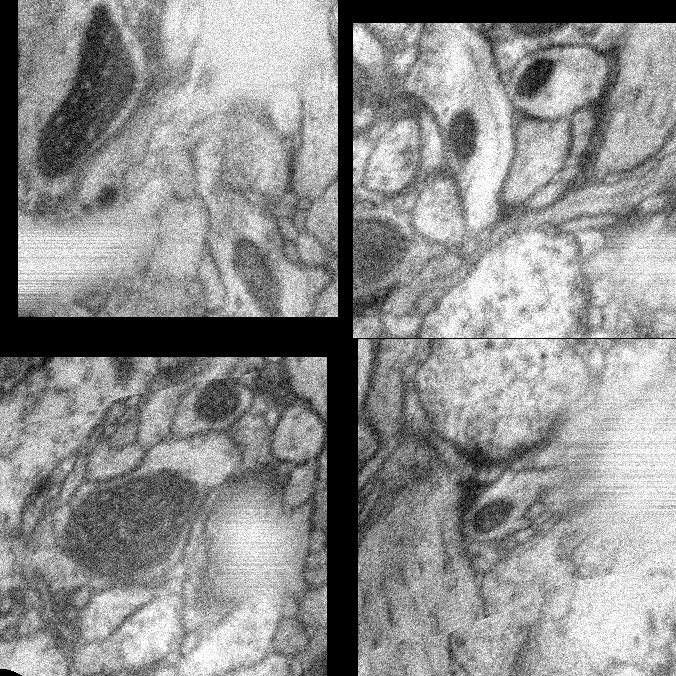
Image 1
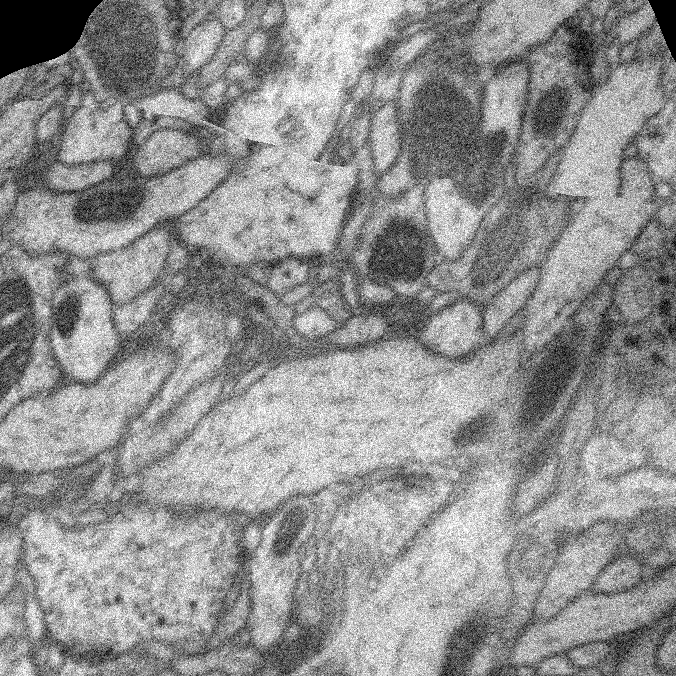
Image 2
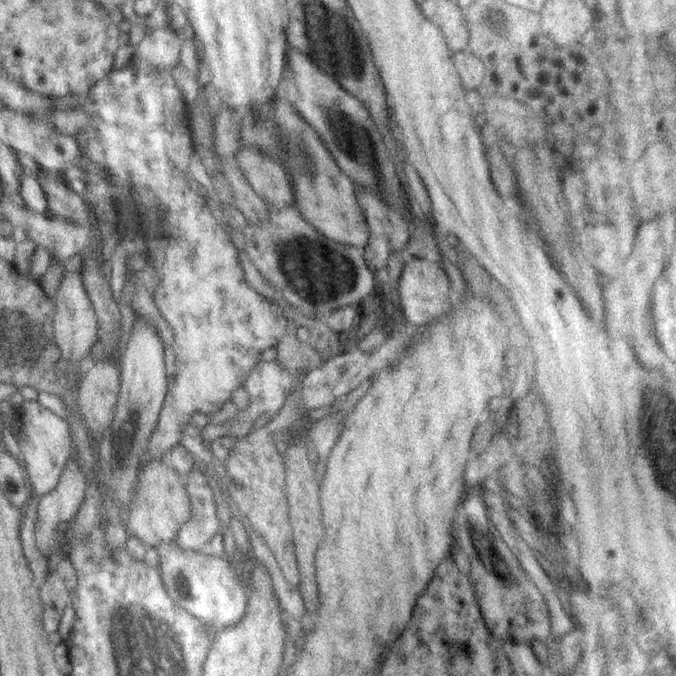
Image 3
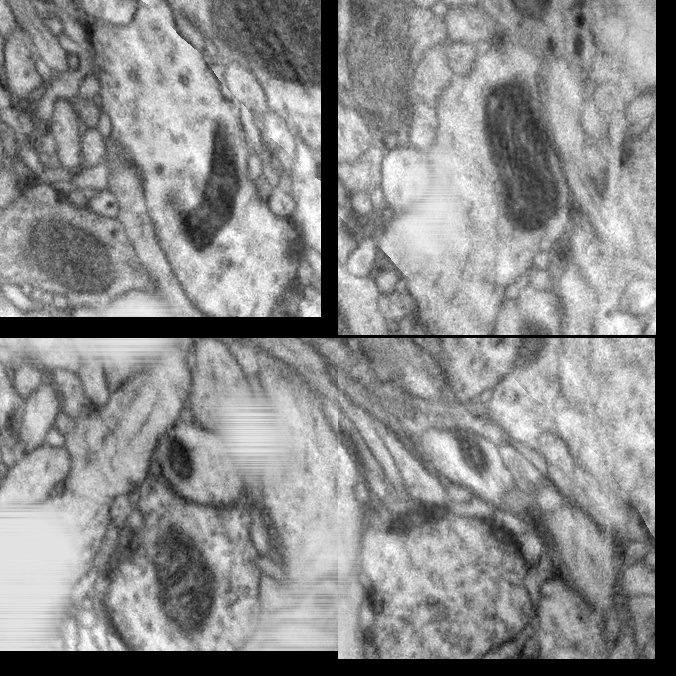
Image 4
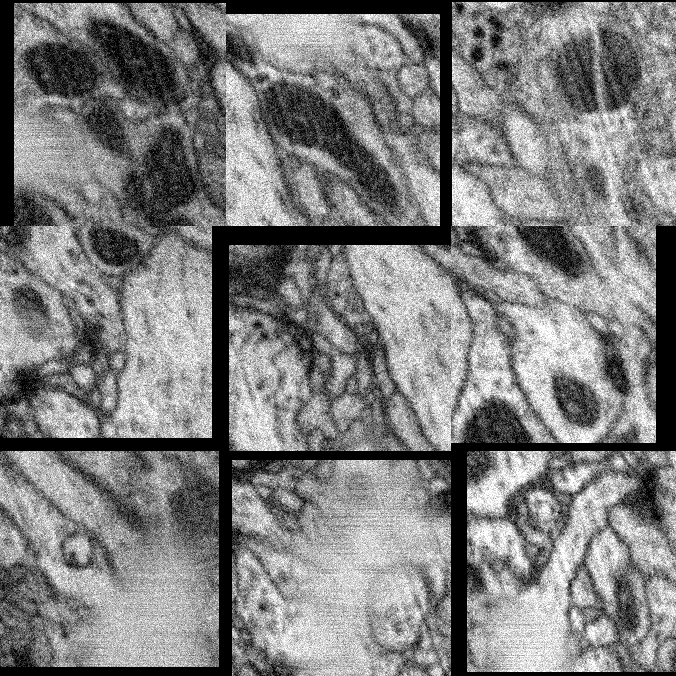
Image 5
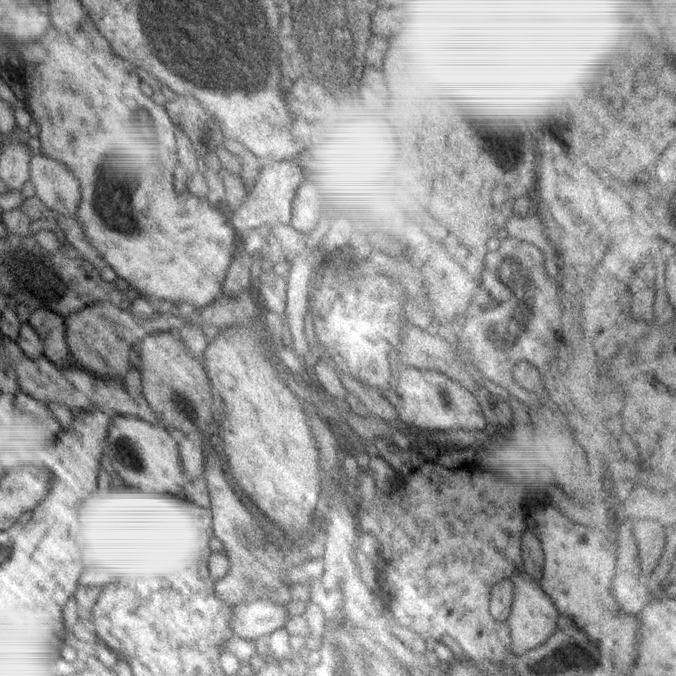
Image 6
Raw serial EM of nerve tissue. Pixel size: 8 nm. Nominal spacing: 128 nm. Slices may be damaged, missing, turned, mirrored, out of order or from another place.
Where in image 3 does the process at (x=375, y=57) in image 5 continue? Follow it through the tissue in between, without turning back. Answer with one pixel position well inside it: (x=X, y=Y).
(x=443, y=13)

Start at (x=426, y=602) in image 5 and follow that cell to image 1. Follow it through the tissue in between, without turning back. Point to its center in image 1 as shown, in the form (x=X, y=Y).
(x=542, y=146)

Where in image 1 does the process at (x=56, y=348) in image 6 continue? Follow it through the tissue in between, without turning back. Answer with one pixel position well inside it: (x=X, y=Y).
(x=432, y=152)

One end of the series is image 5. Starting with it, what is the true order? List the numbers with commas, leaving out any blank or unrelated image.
5, 3, 2, 1, 4, 6

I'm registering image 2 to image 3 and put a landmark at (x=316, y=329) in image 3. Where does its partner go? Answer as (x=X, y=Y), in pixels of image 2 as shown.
(x=356, y=277)

